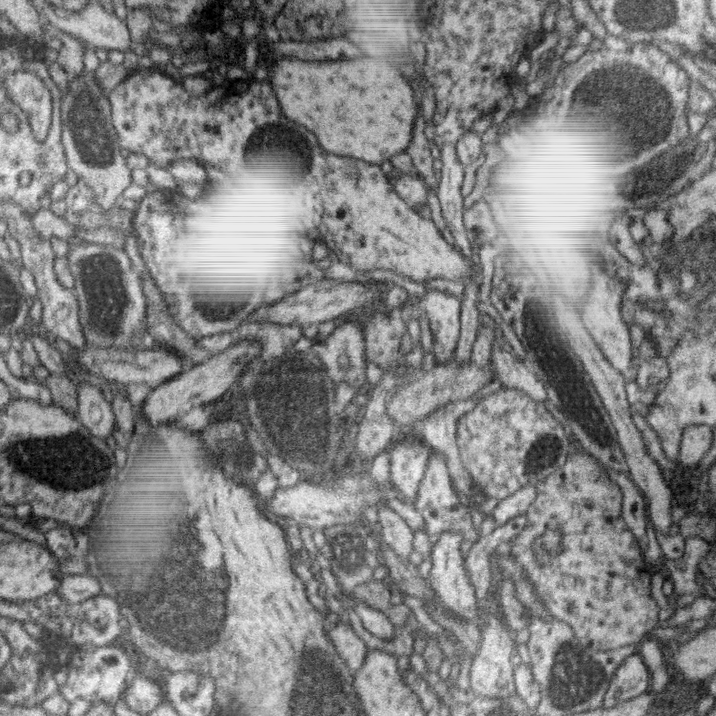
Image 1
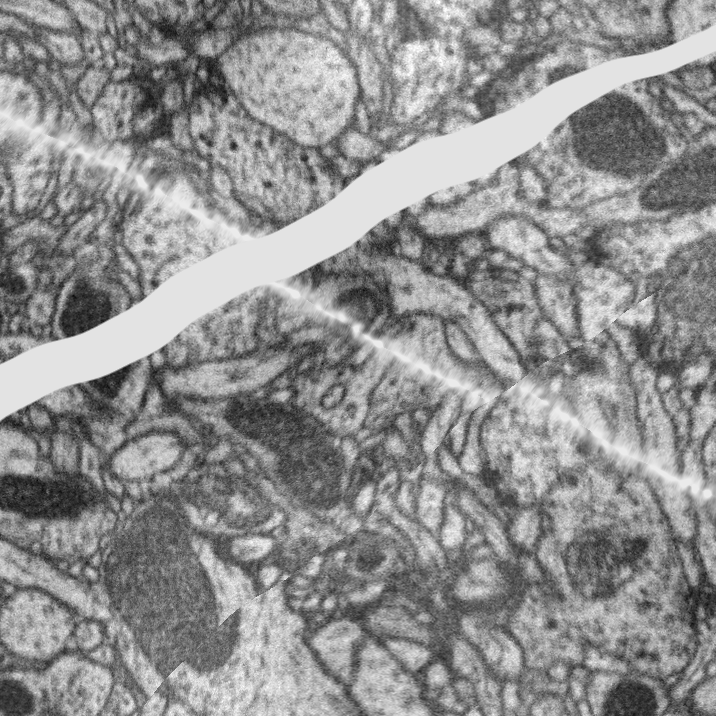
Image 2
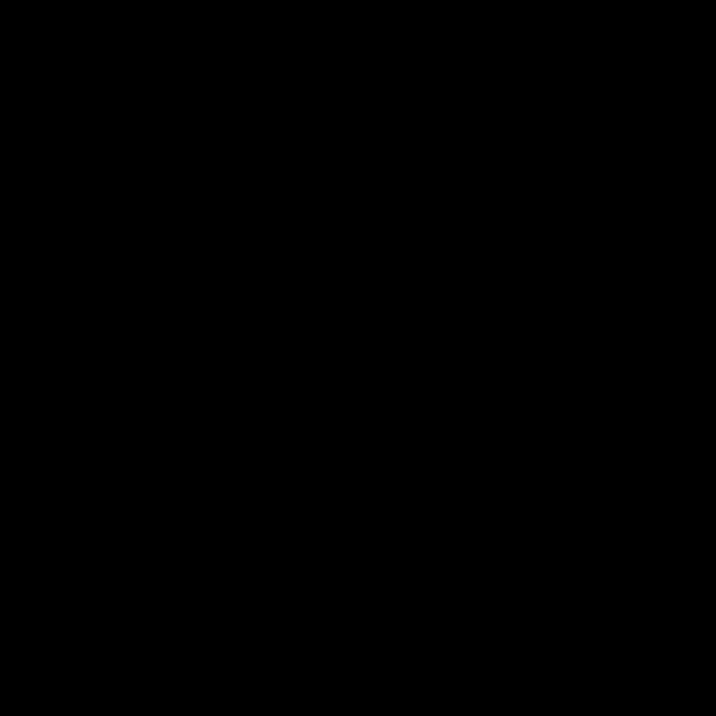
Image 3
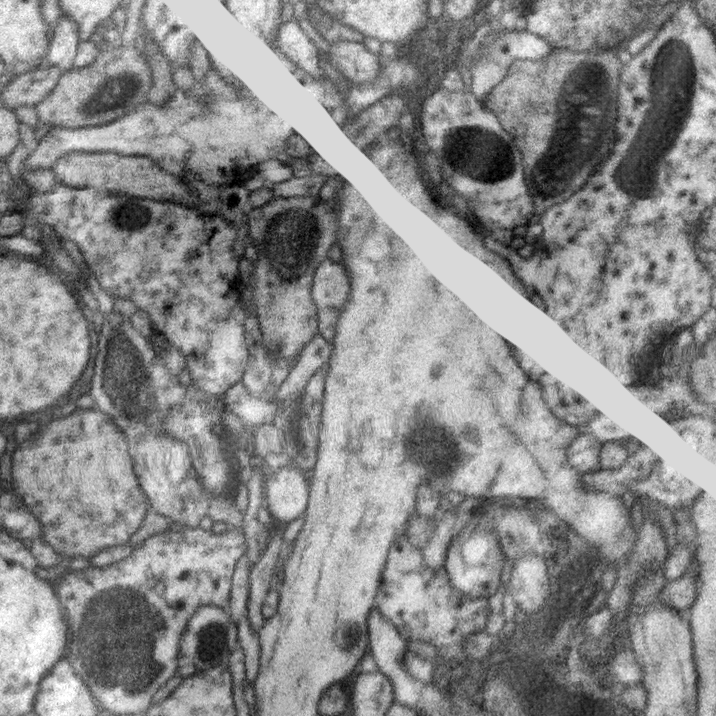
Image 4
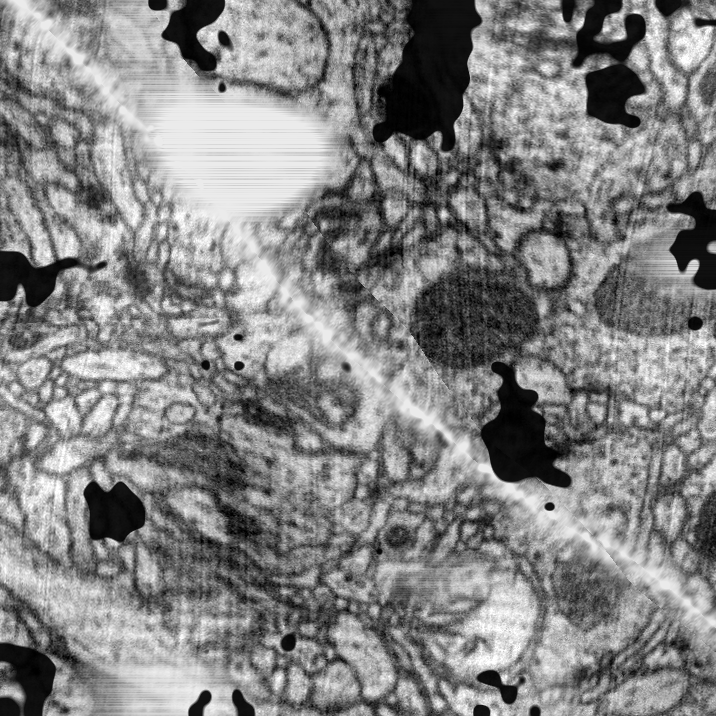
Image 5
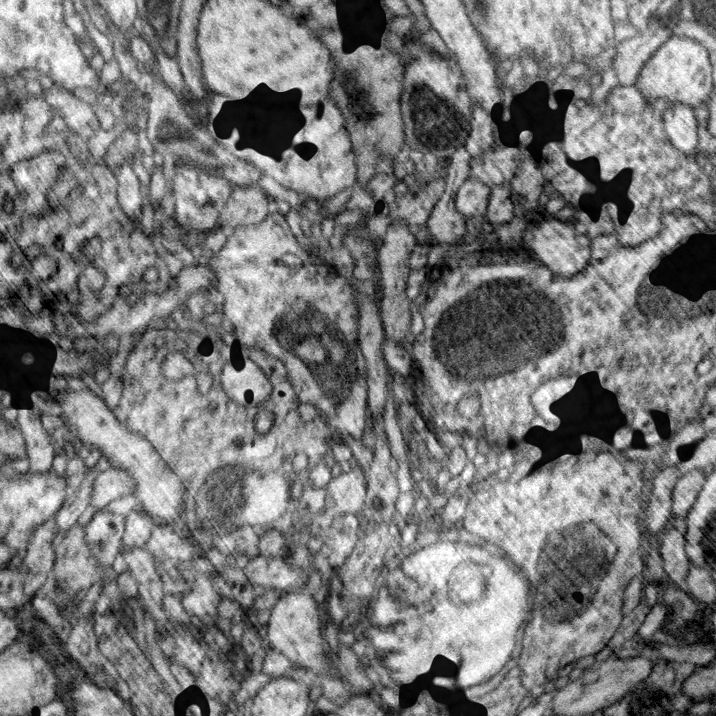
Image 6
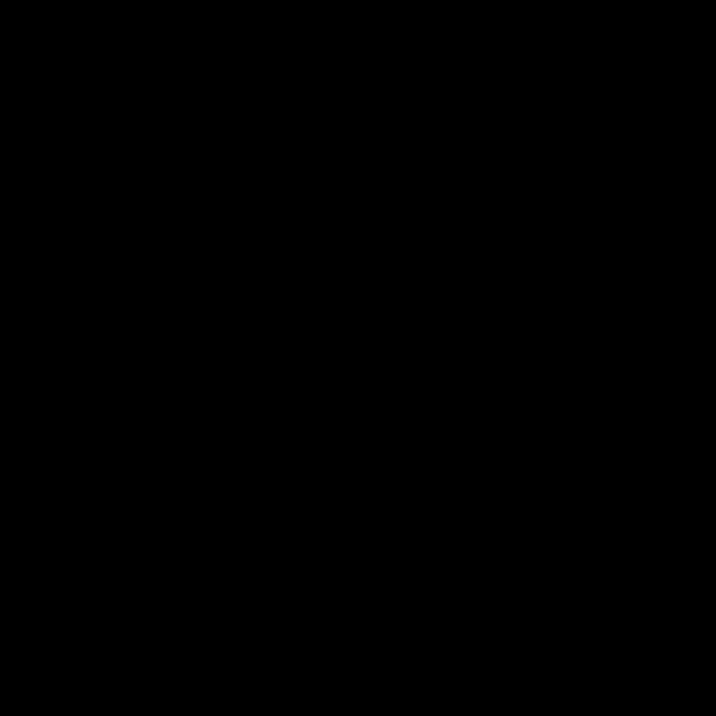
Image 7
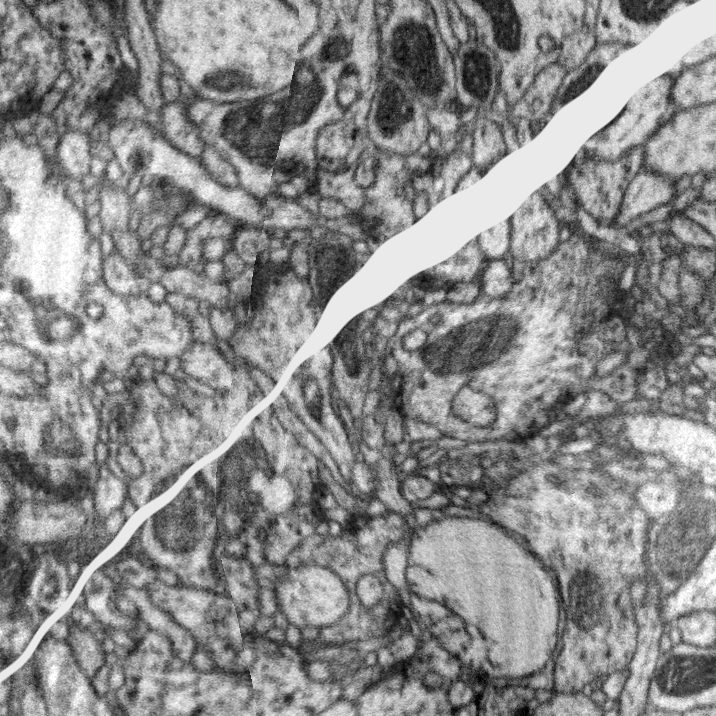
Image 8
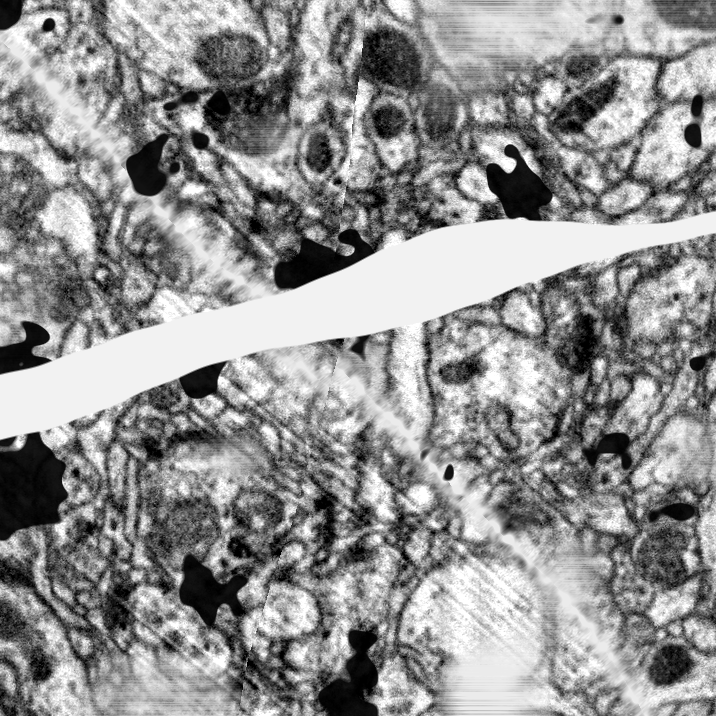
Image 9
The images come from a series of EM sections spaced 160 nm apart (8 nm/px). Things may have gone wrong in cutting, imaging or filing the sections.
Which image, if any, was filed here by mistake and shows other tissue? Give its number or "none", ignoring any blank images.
4

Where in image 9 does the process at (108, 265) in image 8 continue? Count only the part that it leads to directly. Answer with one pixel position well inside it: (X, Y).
(139, 283)

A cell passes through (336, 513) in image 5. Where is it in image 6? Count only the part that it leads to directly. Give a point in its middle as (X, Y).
(349, 492)

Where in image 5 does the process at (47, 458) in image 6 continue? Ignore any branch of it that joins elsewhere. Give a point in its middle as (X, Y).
(35, 370)

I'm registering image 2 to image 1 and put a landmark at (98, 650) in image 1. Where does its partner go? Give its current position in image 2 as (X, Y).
(119, 691)

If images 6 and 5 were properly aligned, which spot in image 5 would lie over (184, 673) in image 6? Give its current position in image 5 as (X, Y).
(225, 682)

